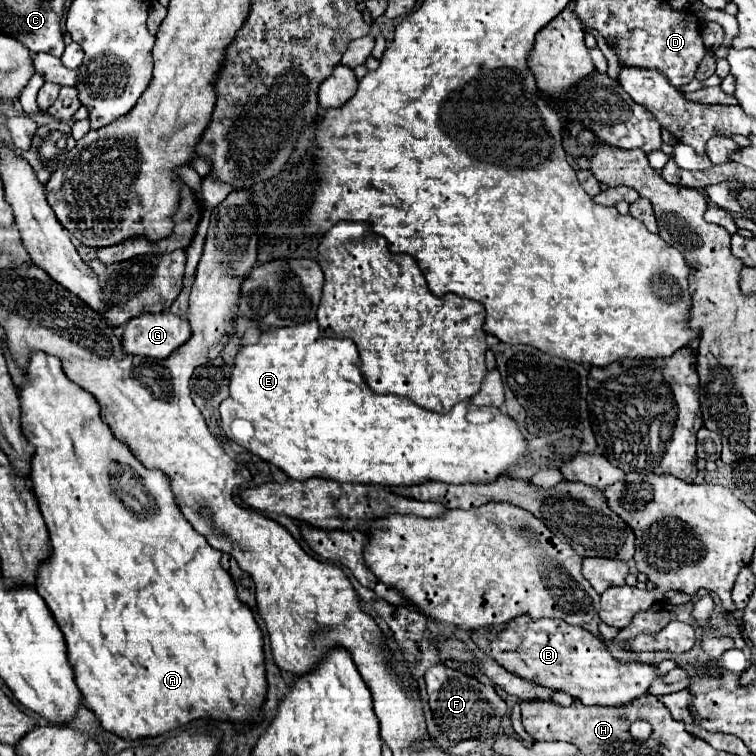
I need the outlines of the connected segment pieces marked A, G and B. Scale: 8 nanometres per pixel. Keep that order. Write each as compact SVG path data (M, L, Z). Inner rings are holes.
M33 352L29 356L29 364L23 374L23 384L19 386L19 402L21 402L21 430L27 442L35 448L31 458L31 486L33 494L39 502L41 514L45 518L47 530L49 530L49 556L39 564L37 568L37 580L35 590L43 596L47 608L51 610L57 626L61 628L67 644L67 656L69 664L75 672L75 682L83 694L83 704L93 710L105 726L105 730L113 734L121 734L121 738L145 738L145 736L159 736L167 732L169 728L179 728L195 718L219 718L219 720L231 720L235 724L253 722L259 720L259 708L265 698L267 682L265 682L265 662L263 662L263 634L253 618L253 612L249 606L245 606L237 598L235 584L225 572L225 568L219 566L221 552L211 548L207 538L195 532L195 528L189 524L189 520L181 514L181 508L177 504L177 496L171 490L171 480L159 472L159 470L147 470L133 454L131 450L117 442L117 438L111 434L109 426L99 416L99 404L97 400L77 388L77 384L69 382L69 378L63 374L61 360L55 356L49 356L45 352ZM119 488L129 488L127 496L123 498L119 494Z
M165 310L159 314L139 314L125 324L123 350L129 354L167 358L191 338L191 326L185 318Z
M523 614L511 620L497 638L475 638L473 642L509 672L541 686L563 690L585 704L625 706L647 694L651 682L663 680L655 664L619 662L599 636L581 626L571 626L553 618L533 620Z

